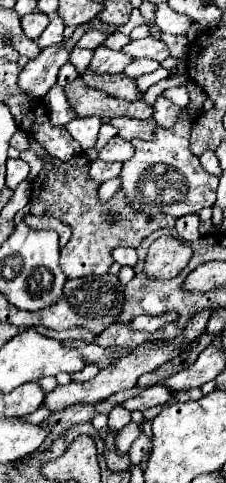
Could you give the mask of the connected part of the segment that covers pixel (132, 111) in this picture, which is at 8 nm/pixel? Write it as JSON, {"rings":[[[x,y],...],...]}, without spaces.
{"rings":[[[82,77],[74,79],[72,83],[68,83],[64,87],[66,99],[72,105],[74,113],[78,117],[134,117],[134,119],[150,119],[154,109],[152,105],[146,105],[144,101],[122,101],[122,99],[114,99],[108,97],[106,93],[86,87]]]}

